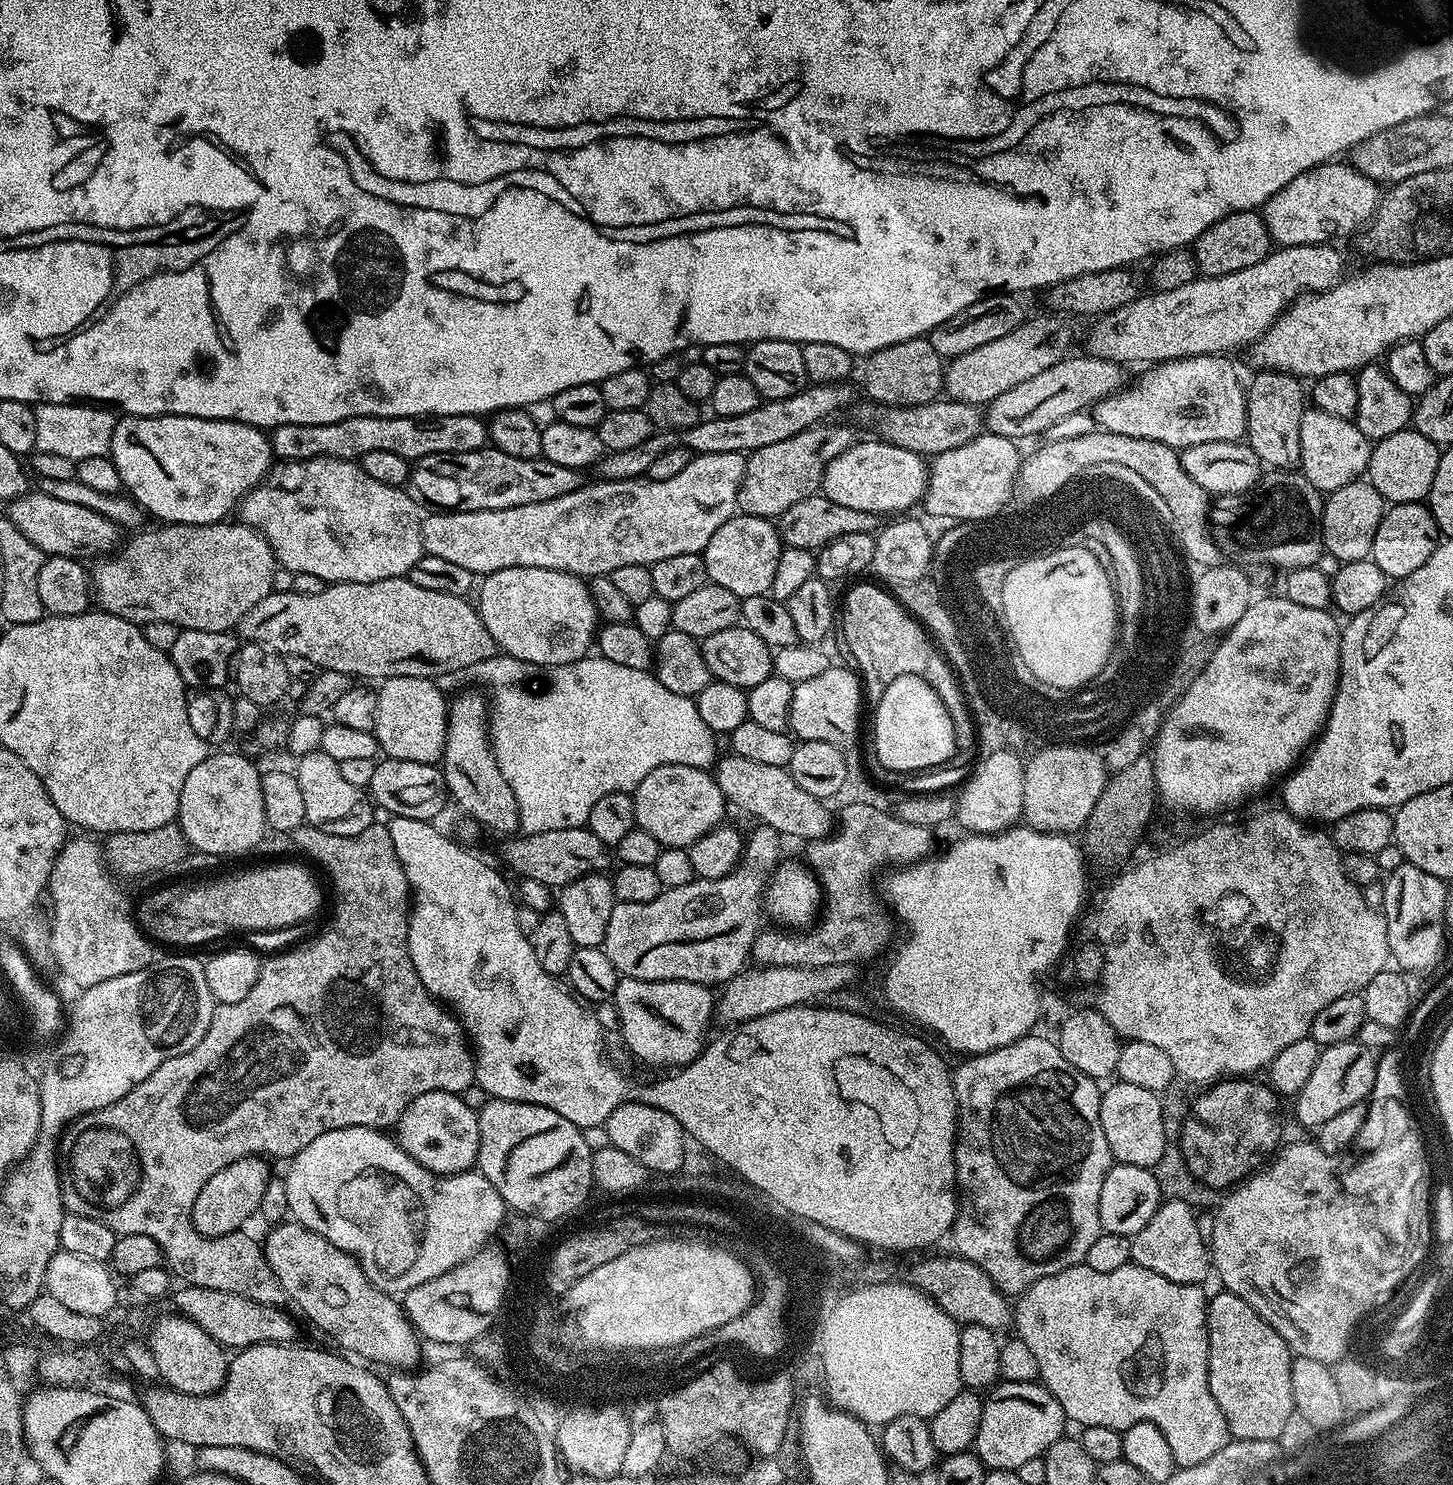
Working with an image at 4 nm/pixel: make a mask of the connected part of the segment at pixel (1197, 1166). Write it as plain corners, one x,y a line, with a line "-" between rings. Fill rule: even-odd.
1224,1078
1205,1087
1201,1091
1204,1093
1197,1100
1191,1101
1188,1117
1180,1125
1178,1147
1183,1167
1190,1170
1190,1174
1197,1182
1217,1190
1231,1189
1247,1180
1277,1151
1282,1100
1267,1083
1264,1084
1259,1084
1256,1078

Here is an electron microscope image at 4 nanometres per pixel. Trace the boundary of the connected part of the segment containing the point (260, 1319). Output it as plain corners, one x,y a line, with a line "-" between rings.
191,1286
181,1287
181,1292
176,1296
176,1308
181,1317
192,1320
210,1338
214,1338
225,1349
237,1348
243,1350
252,1344
287,1344
297,1339
296,1330
291,1320
278,1309
272,1308
269,1303
259,1304
253,1300
242,1298
238,1294
226,1294
226,1290
206,1290
205,1288
194,1288

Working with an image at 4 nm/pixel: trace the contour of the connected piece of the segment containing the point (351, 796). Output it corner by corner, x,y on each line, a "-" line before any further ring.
311,752
295,761
294,775
302,789
302,799
306,805
306,821
311,827
326,830
326,834
353,836
362,834
374,823
372,816
373,801
363,788
354,786
342,775
340,764
330,754

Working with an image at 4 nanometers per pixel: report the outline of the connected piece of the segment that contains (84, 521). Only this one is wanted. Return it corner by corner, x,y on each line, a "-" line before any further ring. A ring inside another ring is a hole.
32,490
27,496
11,501
7,508
7,515
20,525
26,538
30,538
48,556
104,558
121,547
120,525
86,506
74,506
74,502
61,502
58,498
50,498
50,494

